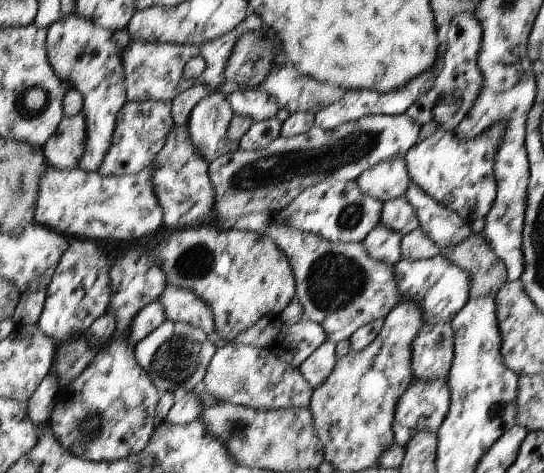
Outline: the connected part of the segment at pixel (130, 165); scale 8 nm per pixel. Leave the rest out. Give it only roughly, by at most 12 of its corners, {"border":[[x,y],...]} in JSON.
{"border":[[127,100],[99,173],[139,173],[163,149],[171,101]]}

